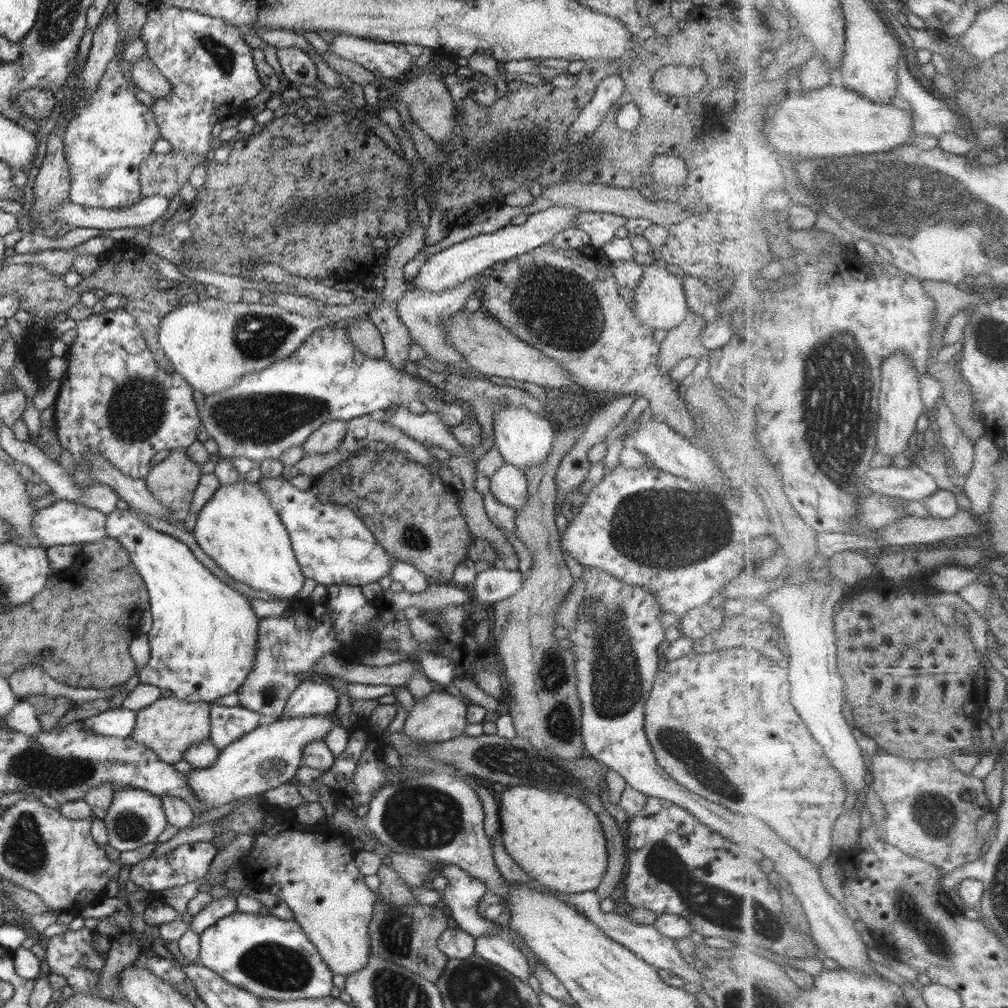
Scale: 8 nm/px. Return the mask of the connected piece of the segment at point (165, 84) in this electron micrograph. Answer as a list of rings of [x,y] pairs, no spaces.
[[[148,57],[134,62],[130,72],[135,86],[149,92],[153,97],[165,97],[171,93],[168,79]]]

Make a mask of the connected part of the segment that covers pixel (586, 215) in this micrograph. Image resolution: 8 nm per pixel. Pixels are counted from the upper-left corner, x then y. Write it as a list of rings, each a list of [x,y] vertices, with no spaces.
[[[584,211],[577,216],[573,227],[580,228],[589,234],[591,244],[600,250],[603,244],[614,238],[618,228],[624,226],[626,222],[626,218],[613,213]]]

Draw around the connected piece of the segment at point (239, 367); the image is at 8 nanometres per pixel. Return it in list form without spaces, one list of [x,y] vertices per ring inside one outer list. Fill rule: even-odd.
[[[375,288],[363,290],[364,299],[358,299],[354,301],[352,304],[349,305],[330,305],[327,304],[324,308],[321,308],[321,312],[317,312],[315,316],[309,316],[306,318],[305,316],[292,314],[283,308],[280,308],[276,305],[264,305],[262,303],[246,303],[243,301],[237,303],[231,303],[223,301],[218,297],[209,297],[204,300],[198,299],[197,302],[189,301],[186,304],[180,305],[178,308],[172,309],[172,312],[169,312],[162,320],[159,326],[159,333],[158,333],[158,346],[162,347],[164,350],[164,354],[168,357],[168,360],[172,362],[173,369],[178,373],[181,374],[185,379],[186,382],[197,391],[200,391],[205,396],[212,396],[212,394],[216,394],[215,392],[220,392],[225,388],[230,388],[232,385],[235,385],[241,376],[247,375],[252,371],[259,371],[263,368],[268,368],[268,365],[275,363],[278,360],[282,360],[283,358],[289,357],[293,352],[296,352],[296,349],[305,342],[306,338],[312,334],[316,329],[322,329],[324,327],[330,327],[332,324],[336,322],[340,322],[341,320],[347,320],[352,318],[358,318],[363,316],[364,314],[370,313],[373,309],[373,304],[371,302],[375,302],[381,297],[381,291],[376,290]]]

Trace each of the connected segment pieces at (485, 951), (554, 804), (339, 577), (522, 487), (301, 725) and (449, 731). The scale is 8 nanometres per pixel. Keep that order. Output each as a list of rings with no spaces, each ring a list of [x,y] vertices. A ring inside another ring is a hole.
[[[482,935],[475,938],[475,953],[510,972],[520,980],[528,982],[530,967],[519,947],[511,940],[498,935]]]
[[[516,785],[500,794],[498,814],[508,854],[535,882],[563,894],[595,891],[601,884],[607,871],[606,838],[598,816],[584,802],[558,792]]]
[[[282,476],[276,478],[262,477],[258,484],[271,500],[272,506],[287,528],[293,551],[305,578],[312,578],[312,580],[316,580],[317,584],[323,584],[327,588],[330,585],[344,583],[352,587],[362,587],[363,584],[378,582],[380,578],[389,574],[391,554],[376,540],[376,537],[368,530],[362,519],[358,518],[348,507],[333,502],[320,502],[315,490],[300,490]]]
[[[505,462],[489,479],[492,496],[500,504],[505,504],[514,511],[523,508],[529,495],[529,484],[521,468]]]
[[[333,712],[302,718],[283,718],[263,723],[236,742],[219,751],[216,762],[203,769],[192,769],[185,775],[196,798],[207,808],[216,808],[241,798],[261,796],[267,790],[286,784],[303,765],[302,747],[314,740],[323,740],[333,727]]]
[[[441,688],[433,690],[428,696],[417,700],[409,711],[402,732],[416,742],[428,744],[446,742],[464,735],[468,726],[467,708],[470,702],[453,696]]]

